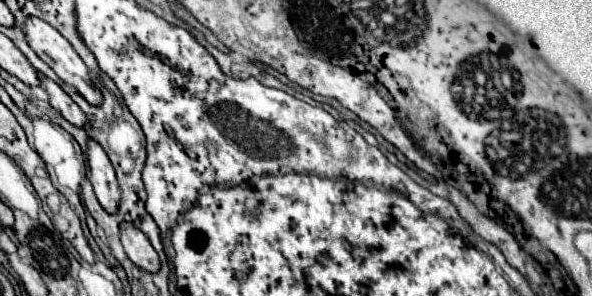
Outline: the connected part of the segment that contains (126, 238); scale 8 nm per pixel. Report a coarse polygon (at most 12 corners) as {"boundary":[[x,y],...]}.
{"boundary":[[121,225],[129,259],[147,273],[161,269],[159,255],[133,225]]}

